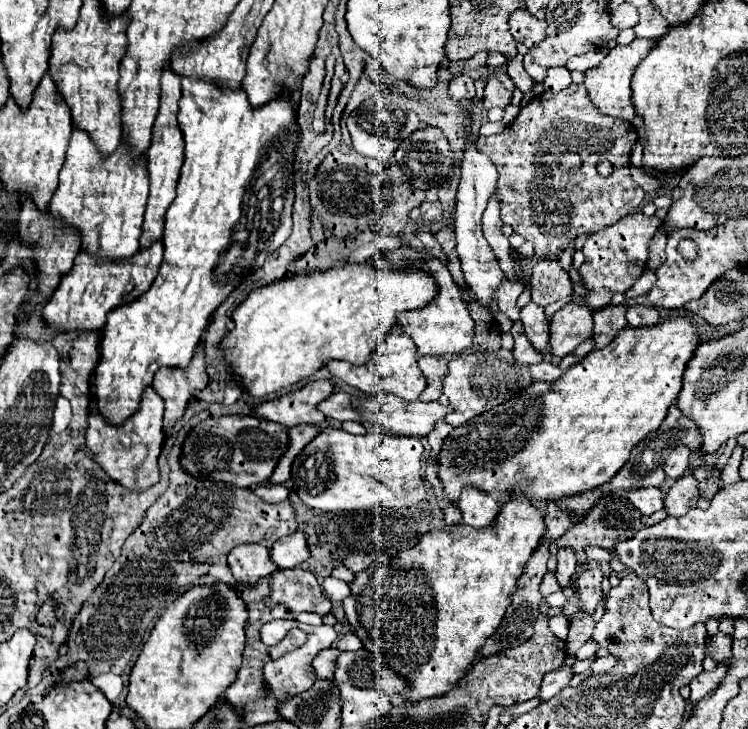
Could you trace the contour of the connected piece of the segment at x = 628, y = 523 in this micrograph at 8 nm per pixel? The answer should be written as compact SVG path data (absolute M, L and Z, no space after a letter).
M606 496L602 498L594 510L586 516L584 522L578 522L574 524L562 538L560 538L560 546L566 546L566 548L572 548L576 558L578 556L584 556L584 550L588 546L604 546L604 548L614 548L616 542L624 542L628 538L632 538L638 530L642 528L642 522L640 522L640 514L636 514L634 506L628 502L628 498L624 496Z

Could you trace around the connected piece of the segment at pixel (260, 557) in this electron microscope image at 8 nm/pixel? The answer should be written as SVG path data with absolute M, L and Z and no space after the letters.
M256 544L256 546L238 546L228 554L228 566L234 574L234 580L238 584L256 586L262 578L272 576L278 566L270 560L268 548Z

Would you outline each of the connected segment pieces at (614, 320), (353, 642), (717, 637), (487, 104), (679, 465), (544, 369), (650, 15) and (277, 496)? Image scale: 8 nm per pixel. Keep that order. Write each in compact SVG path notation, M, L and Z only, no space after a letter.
M606 306L594 314L594 342L596 348L604 348L610 344L620 330L624 330L626 324L626 311L620 306Z
M346 634L346 636L342 636L342 638L336 642L336 648L338 648L340 652L356 652L356 650L362 648L362 644L360 644L360 640L356 638L356 634Z
M722 632L714 634L710 640L708 640L708 650L706 654L712 656L716 662L728 662L730 664L730 658L732 658L732 640L728 636L724 636Z
M494 70L490 76L488 76L488 86L484 90L484 108L490 110L490 108L506 108L512 100L512 94L516 90L516 84L514 80L506 74L506 72L500 72L500 70Z
M678 446L672 450L672 454L666 458L666 464L664 464L664 472L668 478L676 480L680 478L686 468L688 468L688 462L690 462L690 450L686 446Z
M552 362L534 364L534 366L530 366L530 370L532 370L534 380L540 380L540 382L552 382L552 380L558 380L562 376L562 370Z
M652 4L638 8L640 12L640 22L634 26L636 38L660 38L668 32L668 22L664 22L664 16L656 12Z
M266 482L262 486L256 488L256 494L262 496L264 500L268 502L280 502L280 500L286 500L290 490L284 486L284 484L272 484L272 482Z

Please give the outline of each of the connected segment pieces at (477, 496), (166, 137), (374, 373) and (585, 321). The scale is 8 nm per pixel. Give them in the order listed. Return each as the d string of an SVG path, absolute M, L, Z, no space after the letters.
M468 488L462 492L458 508L462 512L464 524L472 526L472 528L494 526L496 514L500 512L500 504L492 496L488 496L486 492L480 492L476 488Z
M168 68L162 74L162 96L160 96L160 112L156 116L154 128L152 128L152 144L146 152L146 162L148 162L148 178L150 178L150 196L148 196L148 206L144 214L144 224L142 224L142 236L140 236L140 248L150 246L150 242L156 242L164 234L164 216L168 206L172 204L172 198L176 196L176 182L180 174L180 166L184 160L184 142L182 142L182 132L176 122L176 110L178 110L178 100L180 100L180 78Z
M388 334L378 344L378 348L372 353L372 358L364 366L352 366L348 362L334 360L334 362L328 362L326 368L330 370L330 374L342 378L348 386L352 386L364 394L390 392L404 400L416 400L422 394L422 390L426 388L426 378L416 362L416 346L414 346L412 338L406 334Z
M570 302L558 310L550 322L550 350L564 358L578 344L592 336L592 312L588 306Z

